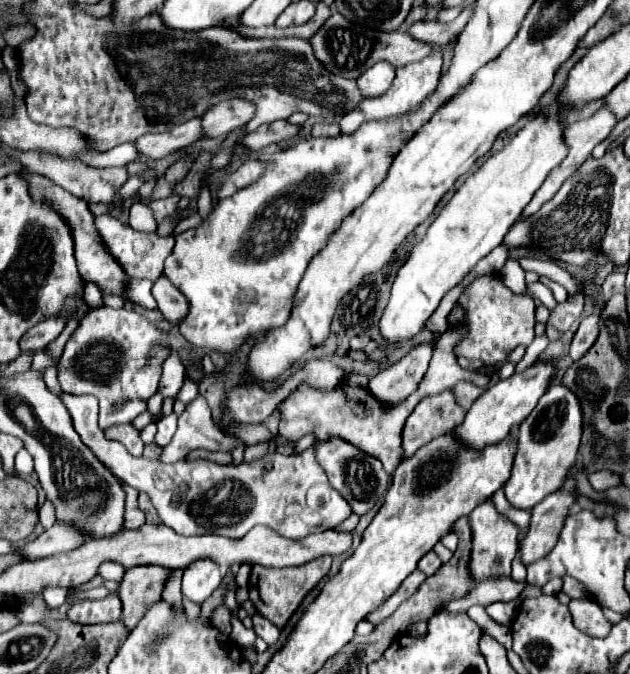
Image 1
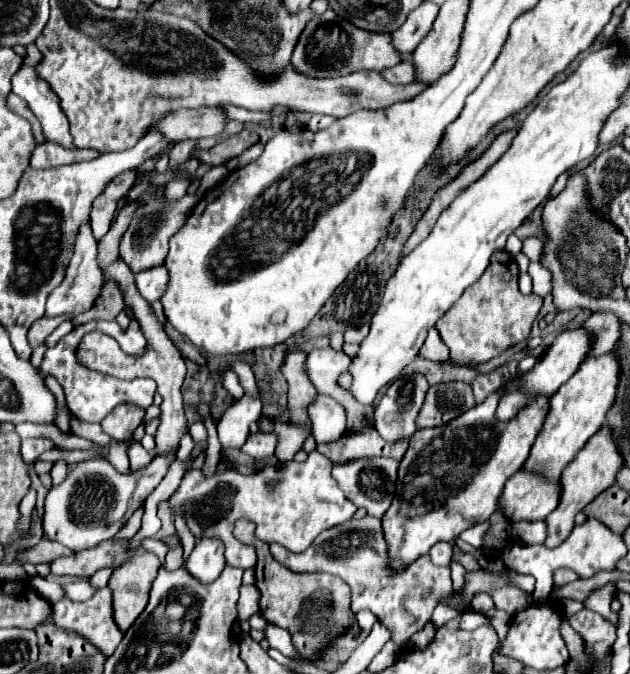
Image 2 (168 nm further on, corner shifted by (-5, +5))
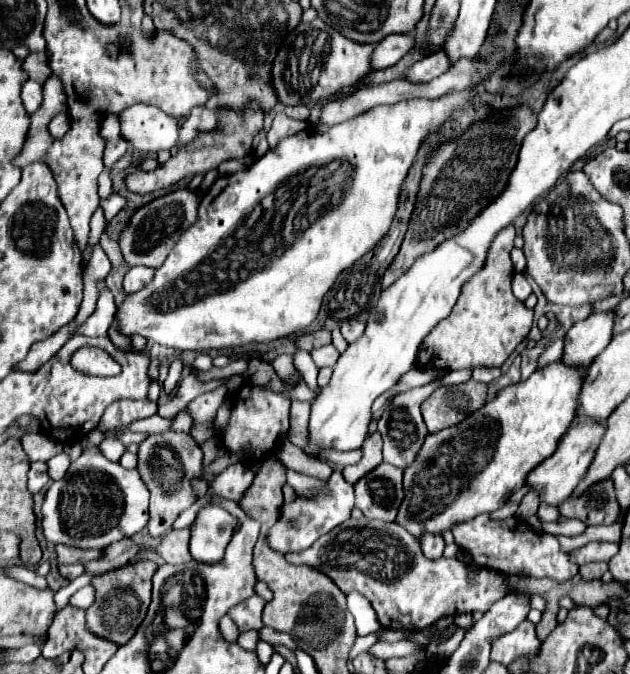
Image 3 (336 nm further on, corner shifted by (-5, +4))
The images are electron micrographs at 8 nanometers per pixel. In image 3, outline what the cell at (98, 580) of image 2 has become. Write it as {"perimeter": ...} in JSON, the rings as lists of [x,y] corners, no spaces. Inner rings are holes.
{"perimeter":[[[93,585],[81,587],[81,589],[71,597],[71,605],[81,607],[81,609],[87,609],[93,601],[95,601],[95,587],[93,587]]]}

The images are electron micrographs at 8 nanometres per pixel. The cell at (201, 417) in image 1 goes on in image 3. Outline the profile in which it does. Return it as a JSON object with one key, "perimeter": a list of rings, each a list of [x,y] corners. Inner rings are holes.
{"perimeter":[[[93,429],[81,437],[85,453],[71,463],[65,477],[53,481],[45,493],[41,507],[41,525],[45,539],[51,543],[71,545],[79,549],[103,549],[113,541],[131,537],[149,521],[149,489],[137,469],[123,469],[119,463],[107,461],[95,445],[103,441],[103,433]]]}

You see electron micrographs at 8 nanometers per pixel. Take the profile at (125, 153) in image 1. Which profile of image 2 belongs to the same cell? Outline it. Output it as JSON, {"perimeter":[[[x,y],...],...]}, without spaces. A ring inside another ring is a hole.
{"perimeter":[[[23,64],[17,70],[17,74],[13,76],[13,94],[17,94],[29,104],[33,114],[39,118],[47,140],[63,142],[65,148],[73,150],[67,116],[59,108],[59,98],[49,88],[49,84],[43,78],[39,78],[35,68]]]}

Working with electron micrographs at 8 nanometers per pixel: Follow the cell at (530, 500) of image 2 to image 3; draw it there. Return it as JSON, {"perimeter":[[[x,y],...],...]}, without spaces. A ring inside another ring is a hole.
{"perimeter":[[[581,421],[581,423],[575,423],[559,441],[557,445],[557,451],[547,457],[545,461],[541,461],[529,475],[527,475],[527,485],[529,489],[537,491],[541,501],[547,503],[547,505],[561,505],[565,499],[571,497],[575,485],[579,483],[579,479],[583,477],[583,473],[587,471],[587,465],[591,463],[593,455],[595,455],[595,449],[601,441],[605,433],[605,425],[603,423],[597,423],[597,421]]]}

